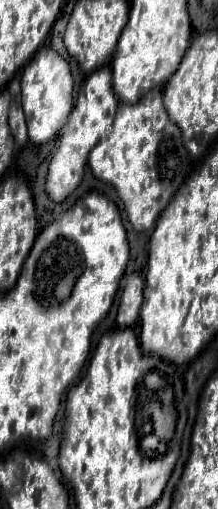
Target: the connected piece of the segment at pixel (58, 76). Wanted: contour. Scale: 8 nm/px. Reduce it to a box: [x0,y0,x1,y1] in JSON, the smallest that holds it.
[21,45,73,145]

